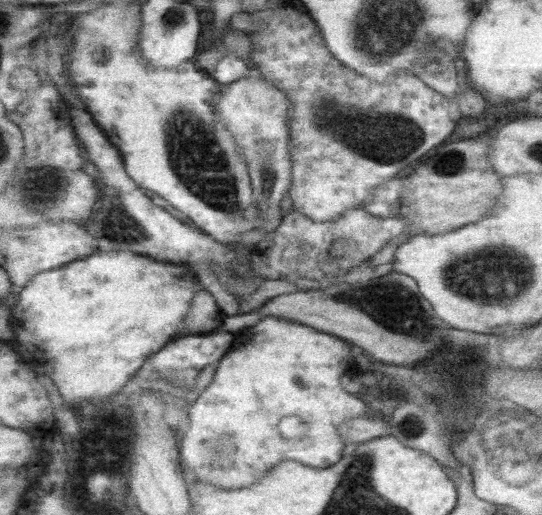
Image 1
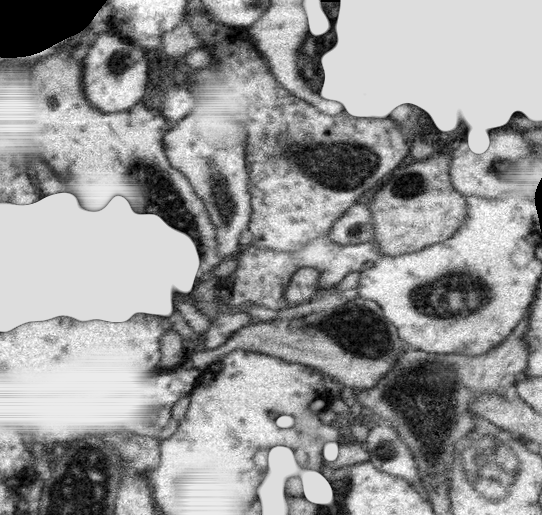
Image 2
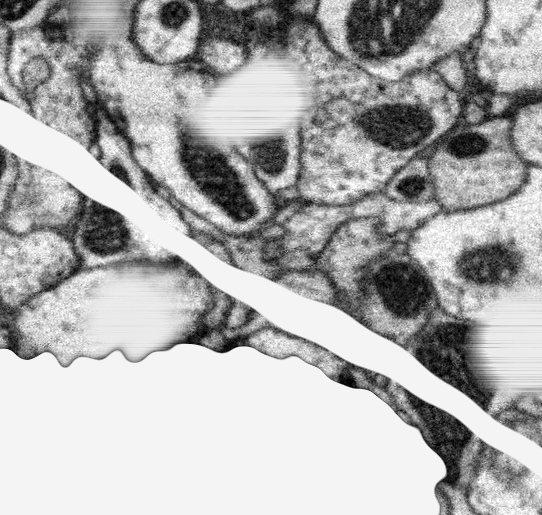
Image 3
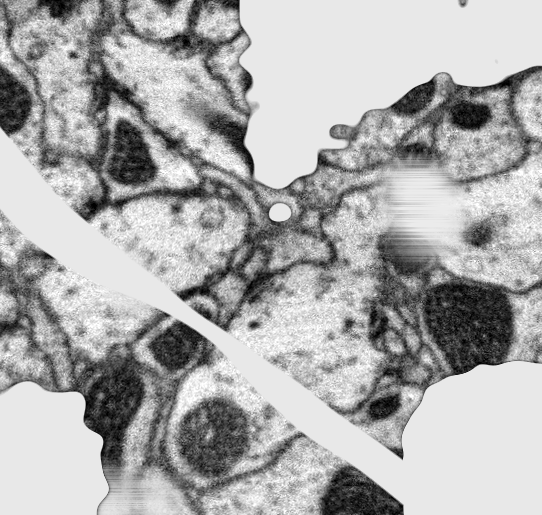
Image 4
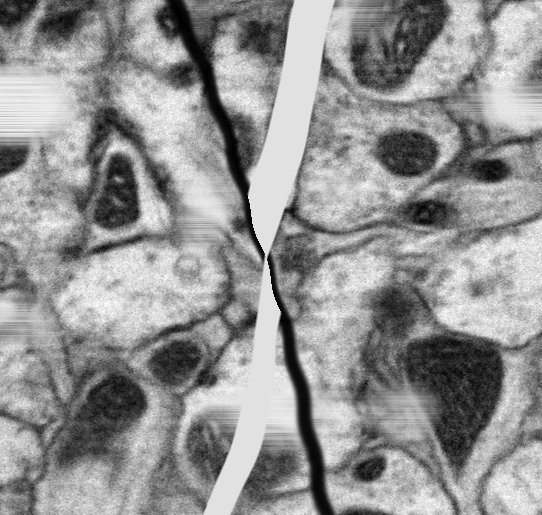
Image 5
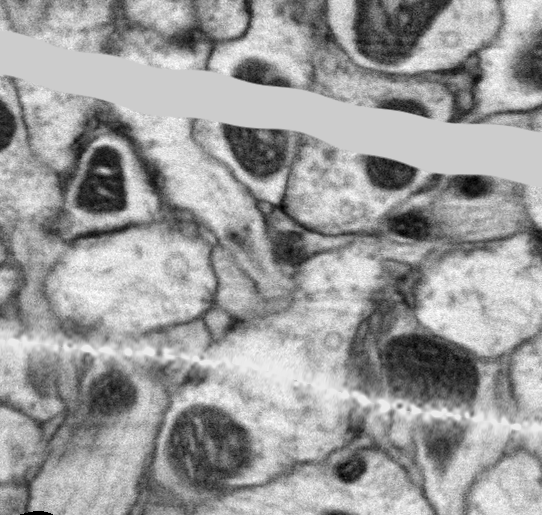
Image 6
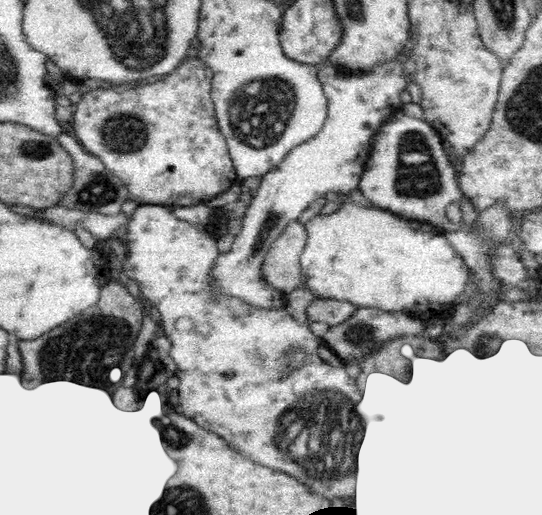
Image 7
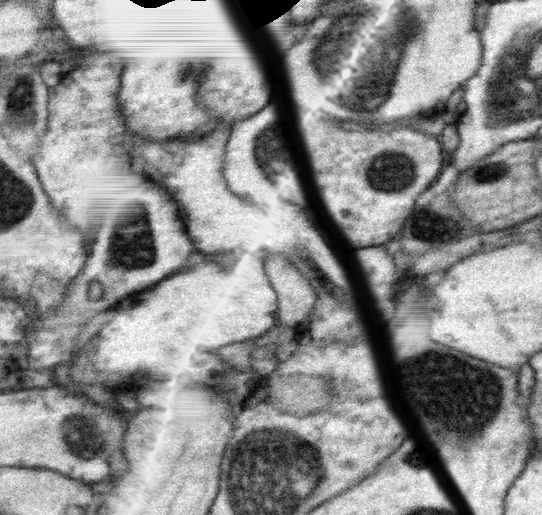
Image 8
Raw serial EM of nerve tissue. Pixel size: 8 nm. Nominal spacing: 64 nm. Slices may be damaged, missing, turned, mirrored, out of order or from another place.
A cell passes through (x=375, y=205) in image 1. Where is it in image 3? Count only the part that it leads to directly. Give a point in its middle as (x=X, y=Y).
(x=413, y=184)

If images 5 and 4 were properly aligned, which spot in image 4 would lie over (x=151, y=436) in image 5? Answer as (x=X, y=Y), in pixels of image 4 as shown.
(x=143, y=431)

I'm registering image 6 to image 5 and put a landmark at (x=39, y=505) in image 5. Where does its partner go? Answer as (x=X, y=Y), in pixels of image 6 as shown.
(x=35, y=502)

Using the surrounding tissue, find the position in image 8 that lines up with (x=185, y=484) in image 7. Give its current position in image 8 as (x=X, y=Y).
(x=415, y=506)

